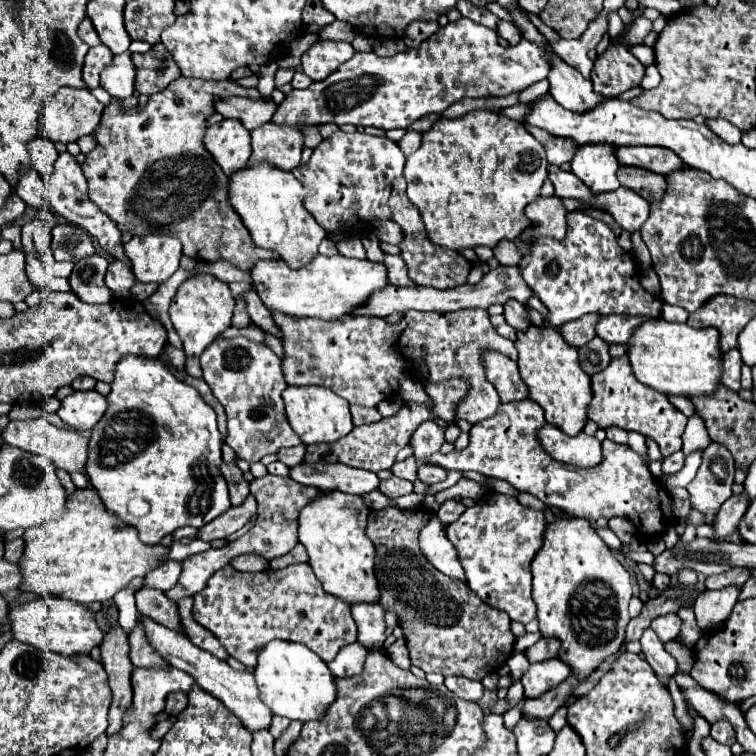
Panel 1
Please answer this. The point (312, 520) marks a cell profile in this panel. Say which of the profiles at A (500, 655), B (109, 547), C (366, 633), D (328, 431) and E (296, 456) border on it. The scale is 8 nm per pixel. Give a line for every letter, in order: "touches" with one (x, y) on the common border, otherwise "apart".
A: touches (374, 556)
B: apart
C: touches (363, 601)
D: apart
E: apart

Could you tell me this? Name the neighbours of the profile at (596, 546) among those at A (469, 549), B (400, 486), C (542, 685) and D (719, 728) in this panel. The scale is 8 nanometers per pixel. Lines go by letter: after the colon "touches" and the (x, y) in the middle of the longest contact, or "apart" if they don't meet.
A: touches (531, 573)
B: apart
C: touches (567, 663)
D: apart

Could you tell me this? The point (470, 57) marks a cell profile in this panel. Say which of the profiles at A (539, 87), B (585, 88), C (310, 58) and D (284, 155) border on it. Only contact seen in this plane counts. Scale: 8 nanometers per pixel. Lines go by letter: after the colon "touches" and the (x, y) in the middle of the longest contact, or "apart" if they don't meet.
A: touches (533, 82)
B: touches (549, 65)
C: touches (335, 71)
D: touches (284, 126)

